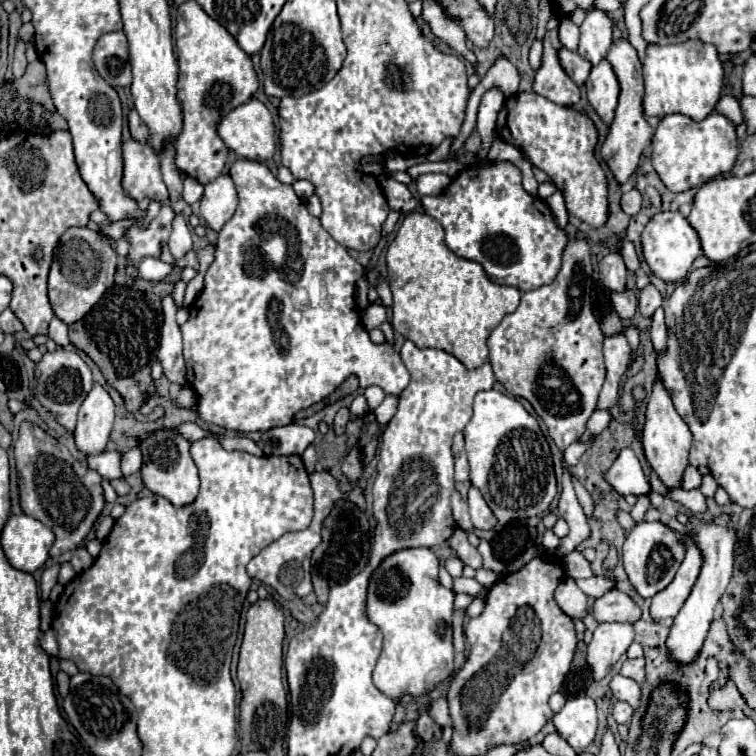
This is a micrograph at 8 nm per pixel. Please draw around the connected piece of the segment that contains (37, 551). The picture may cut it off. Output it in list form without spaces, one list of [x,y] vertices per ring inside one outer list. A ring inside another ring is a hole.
[[[12,515],[2,529],[2,549],[8,561],[26,573],[40,569],[54,543],[54,533],[42,521],[30,515]]]

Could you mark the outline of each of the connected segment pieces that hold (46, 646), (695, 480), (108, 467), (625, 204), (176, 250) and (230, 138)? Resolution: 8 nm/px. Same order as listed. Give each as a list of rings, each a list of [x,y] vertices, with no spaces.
[[[50,627],[46,633],[44,633],[44,637],[42,637],[42,641],[40,641],[40,645],[42,645],[42,649],[48,653],[48,655],[56,655],[58,653],[58,643],[56,643],[56,631]]]
[[[690,465],[690,467],[684,471],[682,487],[684,487],[684,489],[700,489],[700,485],[702,485],[702,475],[700,475],[700,471],[698,471],[696,467]]]
[[[100,453],[100,455],[86,455],[88,467],[98,471],[104,479],[122,479],[120,471],[120,453]]]
[[[632,189],[628,193],[622,195],[622,201],[620,201],[624,213],[628,215],[636,215],[640,209],[642,209],[642,193],[638,189]]]
[[[176,215],[176,219],[174,219],[174,227],[172,227],[172,235],[168,239],[168,245],[170,245],[170,251],[174,257],[182,257],[192,247],[190,229],[188,229],[188,223],[184,221],[182,215]]]
[[[258,99],[236,107],[218,125],[218,135],[236,155],[266,161],[276,153],[274,117]]]

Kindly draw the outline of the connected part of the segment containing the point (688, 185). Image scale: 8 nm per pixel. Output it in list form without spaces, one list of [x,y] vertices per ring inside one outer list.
[[[716,111],[704,121],[692,121],[686,115],[666,115],[652,137],[652,165],[662,183],[674,193],[700,187],[716,175],[730,171],[738,155],[740,141],[736,137],[736,125]]]

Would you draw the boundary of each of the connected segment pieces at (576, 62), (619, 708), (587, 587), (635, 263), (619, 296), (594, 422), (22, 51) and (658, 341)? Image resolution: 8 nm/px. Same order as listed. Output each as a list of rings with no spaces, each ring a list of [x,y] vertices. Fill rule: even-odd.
[[[562,47],[558,51],[558,59],[560,59],[560,65],[564,67],[564,71],[568,73],[568,77],[576,85],[582,85],[588,79],[590,69],[592,69],[592,63],[588,59],[584,59],[582,55],[578,55],[576,51],[568,51],[566,47]]]
[[[616,701],[616,703],[614,703],[612,715],[614,715],[616,723],[628,723],[630,717],[632,717],[632,713],[634,713],[634,709],[632,709],[628,703],[624,703],[624,701]]]
[[[592,575],[590,579],[578,579],[576,585],[592,599],[602,597],[604,593],[616,589],[616,579],[608,577],[608,575]]]
[[[624,241],[624,243],[622,243],[622,249],[620,249],[620,253],[622,253],[622,257],[624,257],[626,269],[636,273],[636,271],[640,269],[640,259],[638,259],[638,255],[636,255],[636,249],[634,249],[634,245],[632,245],[630,241]]]
[[[628,287],[624,291],[614,291],[612,293],[612,305],[614,305],[614,309],[618,311],[618,315],[622,319],[630,319],[636,311],[636,305],[638,305],[636,291],[632,291]]]
[[[594,411],[592,417],[588,419],[586,431],[582,433],[582,437],[580,437],[578,441],[584,443],[584,441],[590,441],[592,437],[596,437],[596,435],[608,425],[608,421],[610,421],[610,413],[608,413],[608,411]]]
[[[18,41],[16,45],[16,51],[14,51],[14,63],[12,63],[12,71],[14,71],[14,77],[22,77],[24,71],[26,71],[26,43]]]
[[[656,309],[652,315],[652,327],[650,327],[650,337],[654,343],[654,349],[660,353],[666,345],[666,325],[664,325],[664,309]]]

